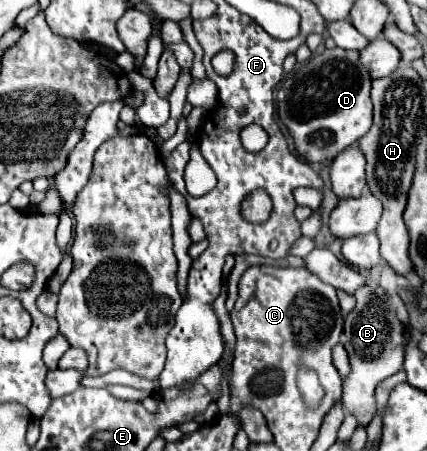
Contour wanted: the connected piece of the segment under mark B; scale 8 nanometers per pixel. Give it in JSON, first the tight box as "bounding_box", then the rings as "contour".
{"bounding_box":[343,285,405,427],"contour":[[[365,285],[357,289],[355,299],[357,305],[345,319],[343,347],[349,353],[351,373],[343,377],[343,409],[357,419],[359,427],[367,427],[377,413],[375,387],[383,379],[401,371],[405,335],[403,335],[403,325],[395,315],[395,307],[383,289]]]}

